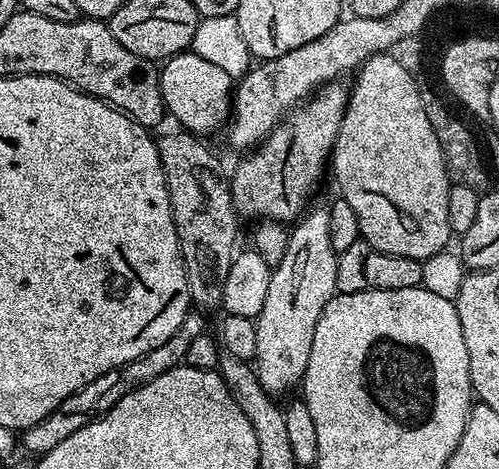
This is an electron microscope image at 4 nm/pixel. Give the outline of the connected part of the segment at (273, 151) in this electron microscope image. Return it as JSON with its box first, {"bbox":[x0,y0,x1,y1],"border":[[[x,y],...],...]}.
{"bbox":[229,80,349,224],"border":[[[336,80],[320,86],[306,102],[282,118],[258,146],[240,157],[243,159],[239,167],[229,174],[232,204],[237,215],[284,224],[303,217],[312,201],[311,193],[323,178],[323,169],[328,169],[337,132],[347,111],[349,90],[343,84]]]}

